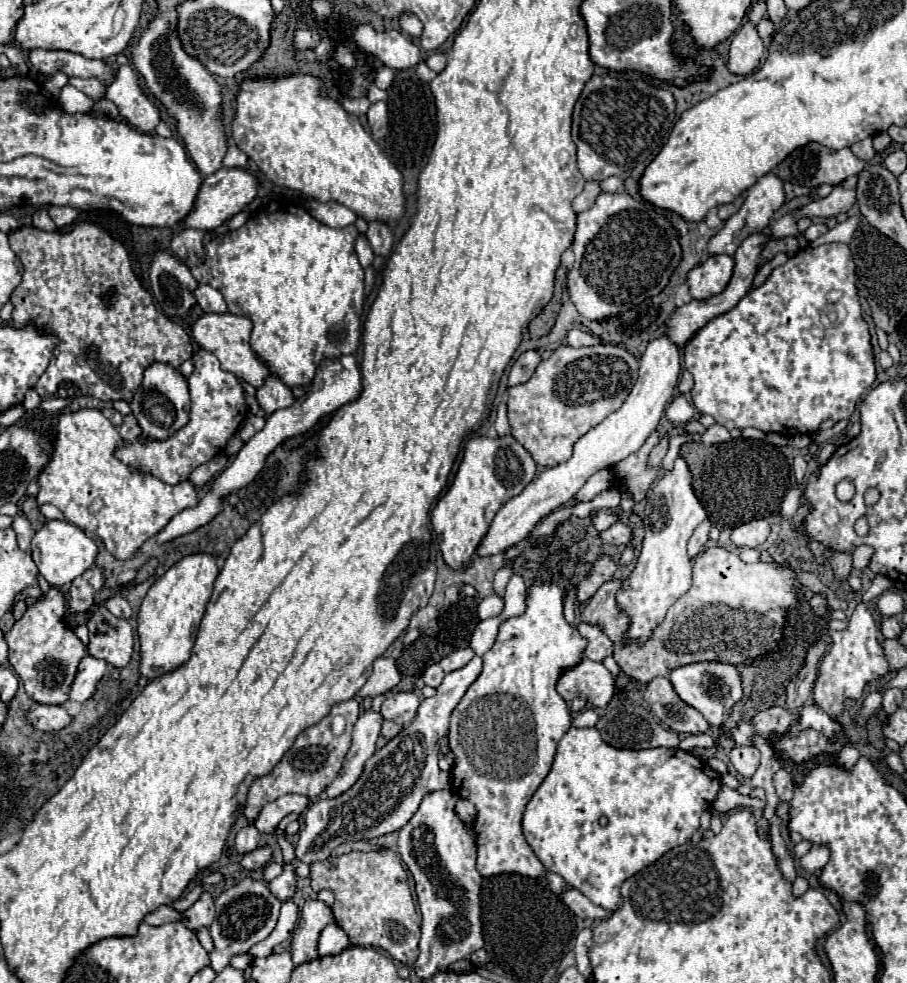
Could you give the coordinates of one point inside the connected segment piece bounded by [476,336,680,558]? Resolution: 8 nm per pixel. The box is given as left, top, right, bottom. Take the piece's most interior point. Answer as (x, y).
(624, 431)

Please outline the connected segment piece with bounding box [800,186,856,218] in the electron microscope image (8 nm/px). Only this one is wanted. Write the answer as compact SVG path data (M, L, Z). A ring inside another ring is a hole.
M836 186L826 198L818 198L818 200L810 202L808 206L804 206L800 210L800 214L808 216L808 218L814 218L814 216L832 218L838 212L848 212L854 202L856 202L856 190L846 190L846 188Z

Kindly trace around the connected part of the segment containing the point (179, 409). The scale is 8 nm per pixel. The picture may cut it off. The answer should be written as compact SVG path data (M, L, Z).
M154 362L144 374L142 386L138 394L134 396L134 402L130 404L132 414L136 416L142 432L152 440L168 440L172 434L176 434L180 428L186 426L190 420L190 396L188 396L188 384L186 378L176 372L174 366Z

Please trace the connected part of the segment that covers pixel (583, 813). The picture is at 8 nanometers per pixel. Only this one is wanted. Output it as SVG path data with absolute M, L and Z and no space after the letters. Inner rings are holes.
M572 726L558 742L550 774L544 778L524 810L522 830L526 842L532 846L546 870L560 874L568 886L580 890L596 906L602 906L606 912L614 912L622 906L622 882L656 862L668 850L686 844L700 828L700 816L712 806L720 786L720 774L690 752L680 748L614 748L602 740L596 728L580 730ZM600 816L608 818L606 826L600 826Z

